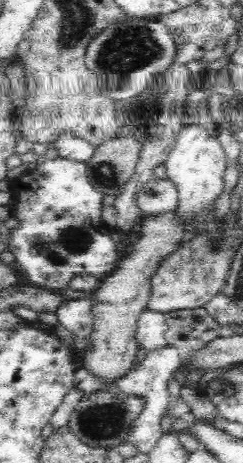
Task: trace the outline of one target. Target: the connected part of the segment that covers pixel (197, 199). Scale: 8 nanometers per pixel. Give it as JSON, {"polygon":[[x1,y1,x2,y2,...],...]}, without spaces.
{"polygon":[[190,122,178,133,174,149,168,154,165,161,167,178,170,179,178,189,178,214,184,216,184,222,192,226,198,216,206,214,212,208,212,202,222,194,224,186,227,157,222,143,218,140,217,130,209,134,197,122]]}

